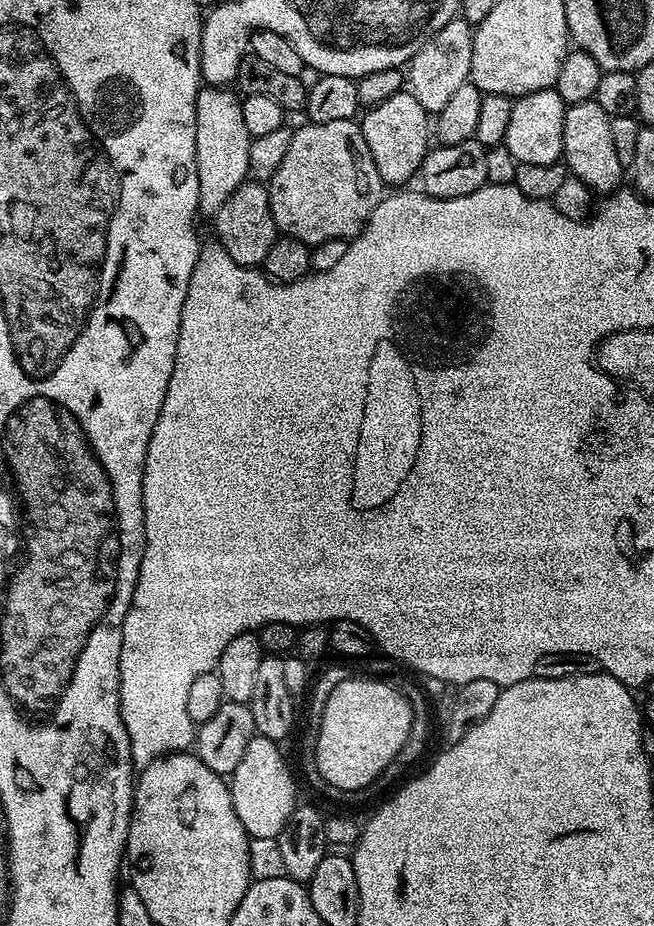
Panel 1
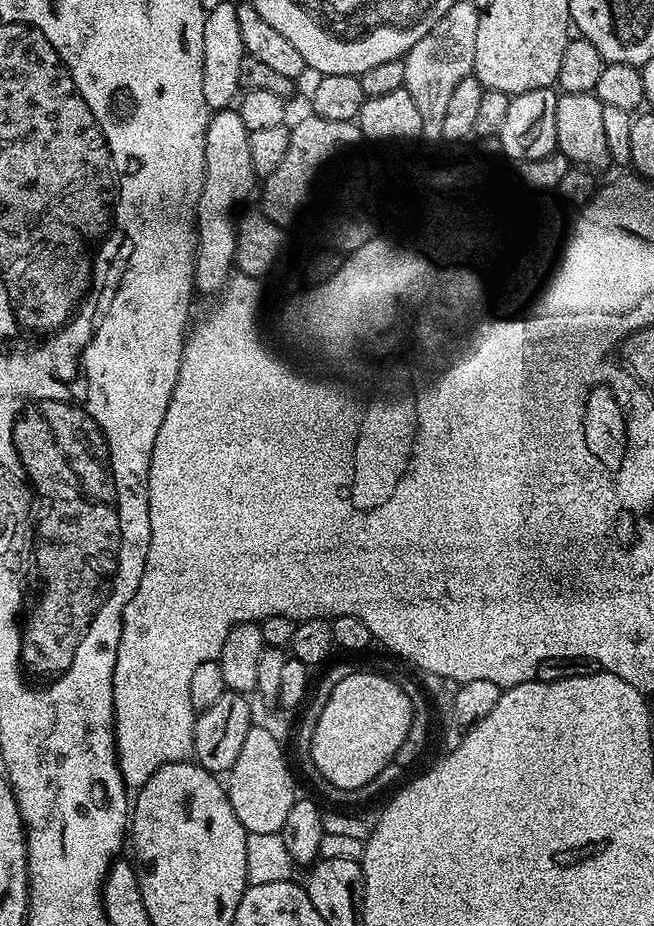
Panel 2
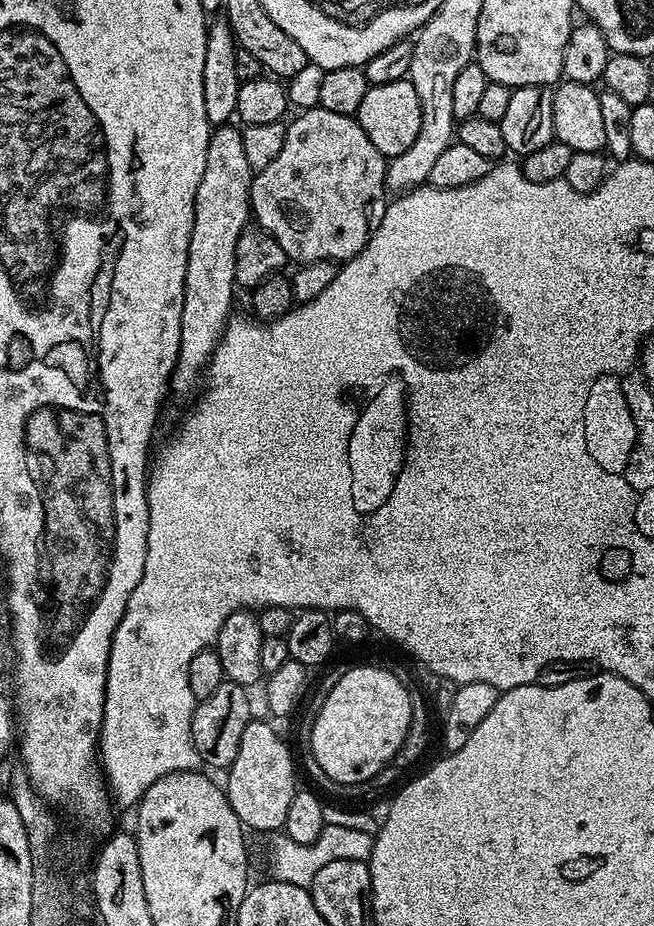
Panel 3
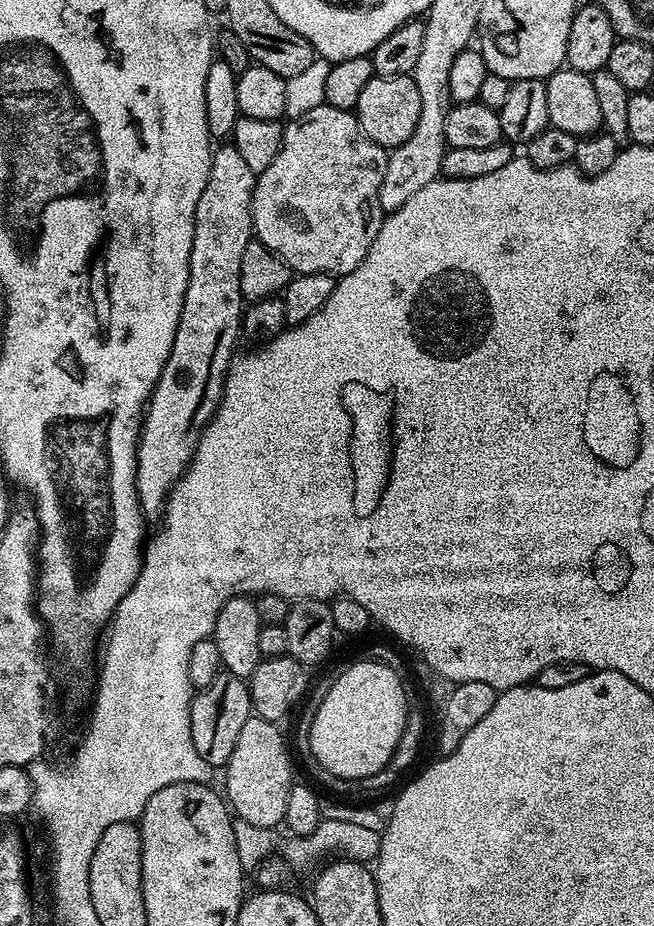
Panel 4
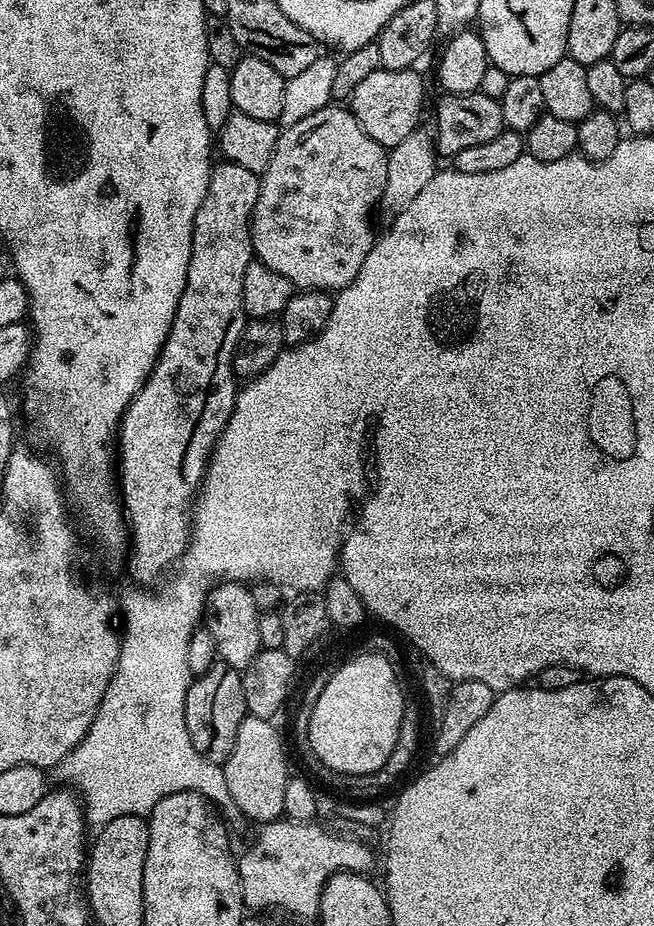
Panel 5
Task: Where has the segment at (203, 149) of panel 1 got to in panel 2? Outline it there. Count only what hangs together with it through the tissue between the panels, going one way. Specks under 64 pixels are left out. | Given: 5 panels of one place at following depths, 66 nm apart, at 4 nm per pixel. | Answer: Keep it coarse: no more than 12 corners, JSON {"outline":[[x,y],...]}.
{"outline":[[231,107],[209,115],[196,203],[197,293],[234,268],[232,207],[258,180]]}

